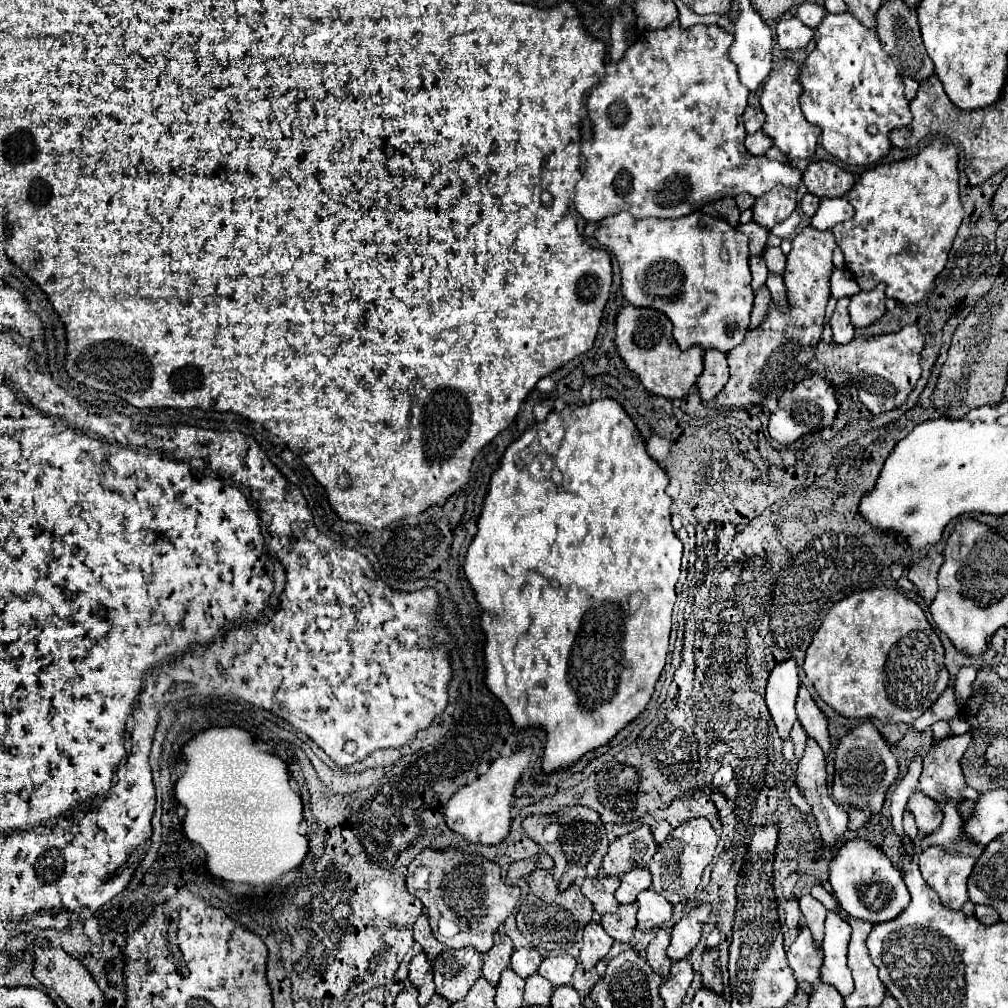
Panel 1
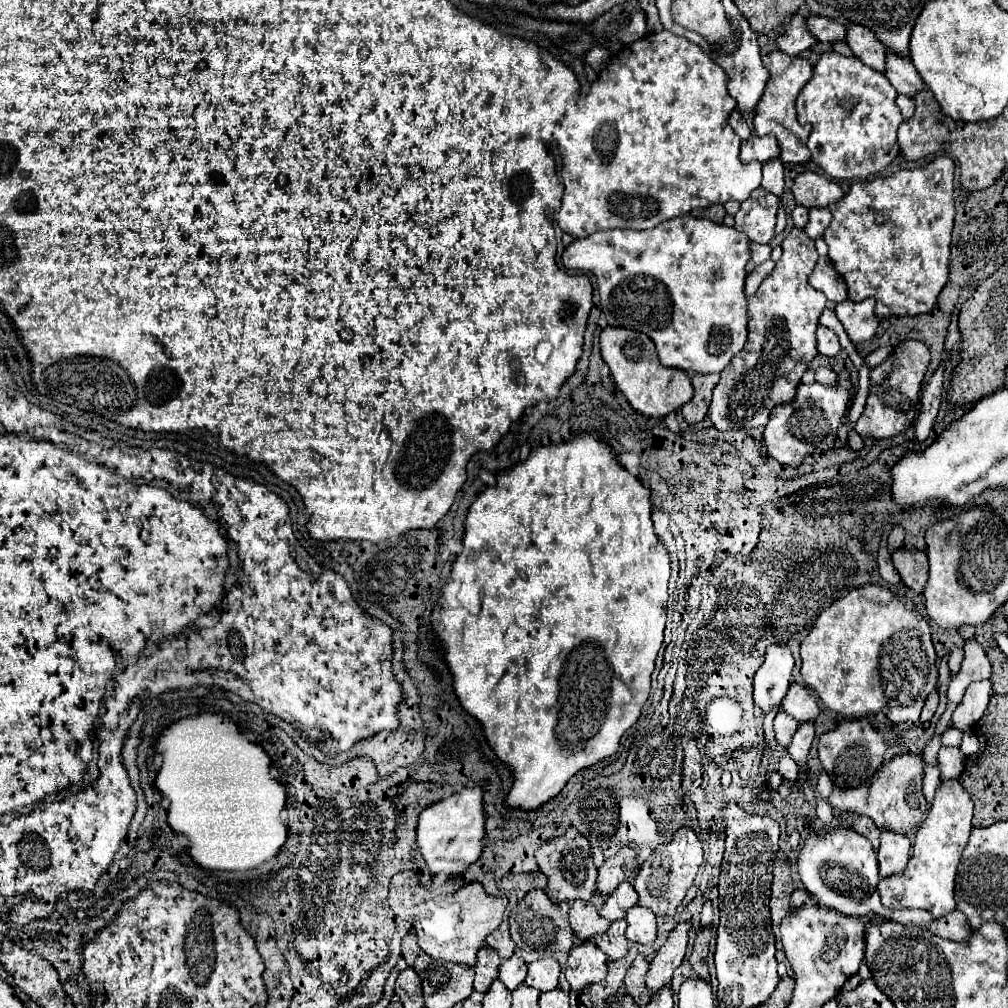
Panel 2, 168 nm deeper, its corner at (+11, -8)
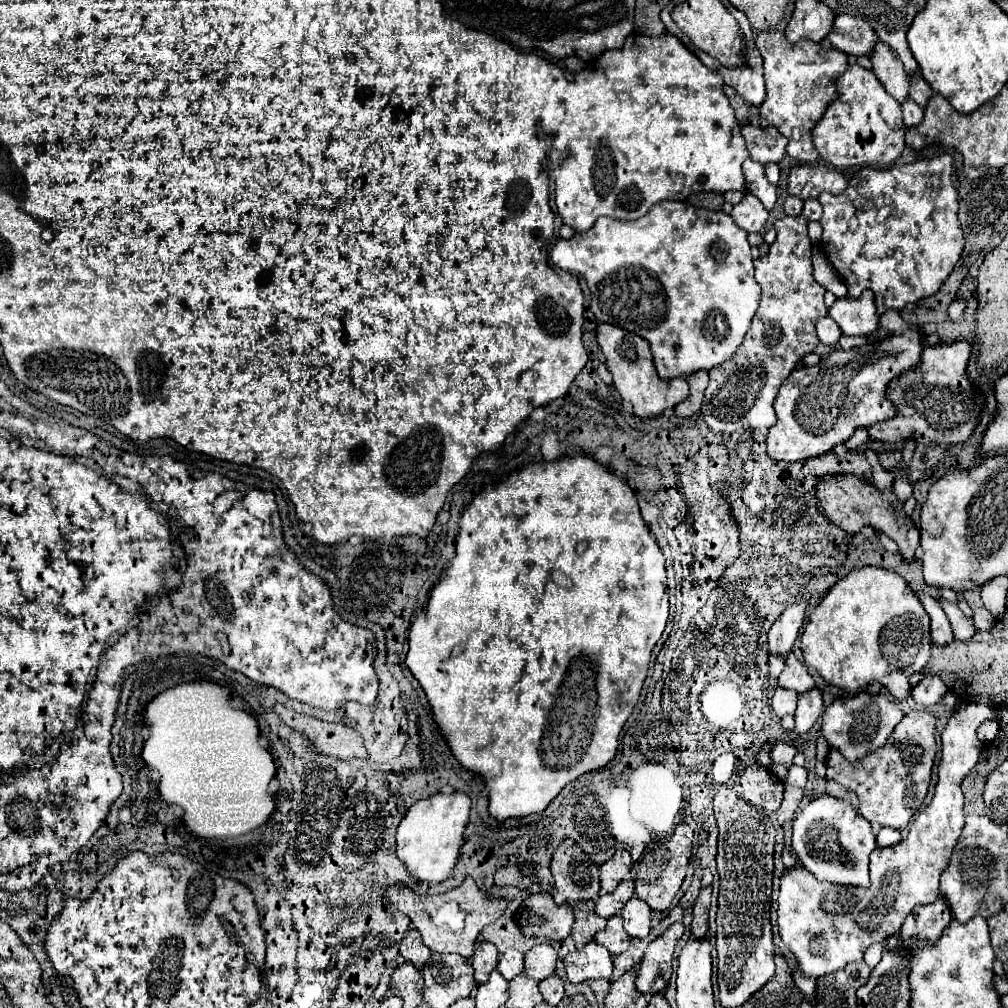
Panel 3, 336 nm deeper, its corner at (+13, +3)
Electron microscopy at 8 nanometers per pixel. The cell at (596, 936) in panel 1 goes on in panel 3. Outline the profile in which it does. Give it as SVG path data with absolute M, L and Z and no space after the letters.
M588 941L582 949L576 949L564 957L568 981L580 983L590 979L602 979L612 975L612 955L596 941Z

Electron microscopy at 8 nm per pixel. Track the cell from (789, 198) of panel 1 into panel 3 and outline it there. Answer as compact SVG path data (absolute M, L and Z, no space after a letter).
M744 191L742 201L738 205L734 205L730 215L736 221L736 225L746 229L748 233L760 233L768 219L768 211L760 203L760 199L756 195L752 195L750 191Z

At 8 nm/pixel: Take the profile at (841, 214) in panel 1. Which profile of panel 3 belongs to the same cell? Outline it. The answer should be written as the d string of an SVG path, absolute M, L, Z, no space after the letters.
M806 199L802 215L808 221L820 221L820 217L822 217L822 205L820 205L820 201L818 199Z

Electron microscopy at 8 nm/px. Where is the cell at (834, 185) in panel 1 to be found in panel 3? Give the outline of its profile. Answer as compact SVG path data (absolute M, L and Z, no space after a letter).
M794 165L788 177L788 193L800 199L812 199L820 193L838 195L846 189L846 177L826 165Z

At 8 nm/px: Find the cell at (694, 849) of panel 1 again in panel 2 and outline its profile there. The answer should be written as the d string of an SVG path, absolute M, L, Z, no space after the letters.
M678 828L678 832L670 836L670 840L654 852L654 856L638 856L638 860L642 864L634 878L634 888L640 896L638 904L650 908L656 916L672 916L694 882L694 876L704 860L704 850L692 828Z

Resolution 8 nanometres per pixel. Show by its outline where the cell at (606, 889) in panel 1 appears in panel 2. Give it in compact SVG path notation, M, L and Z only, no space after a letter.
M594 894L592 900L574 900L570 906L570 924L580 942L592 940L592 936L606 932L610 926L608 920L600 916L600 908L604 904L604 898L600 894Z

